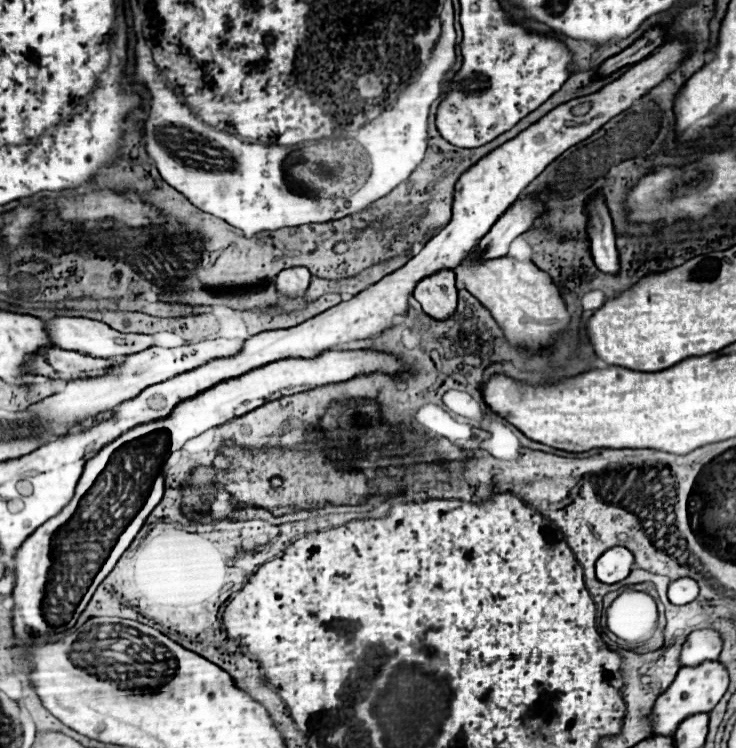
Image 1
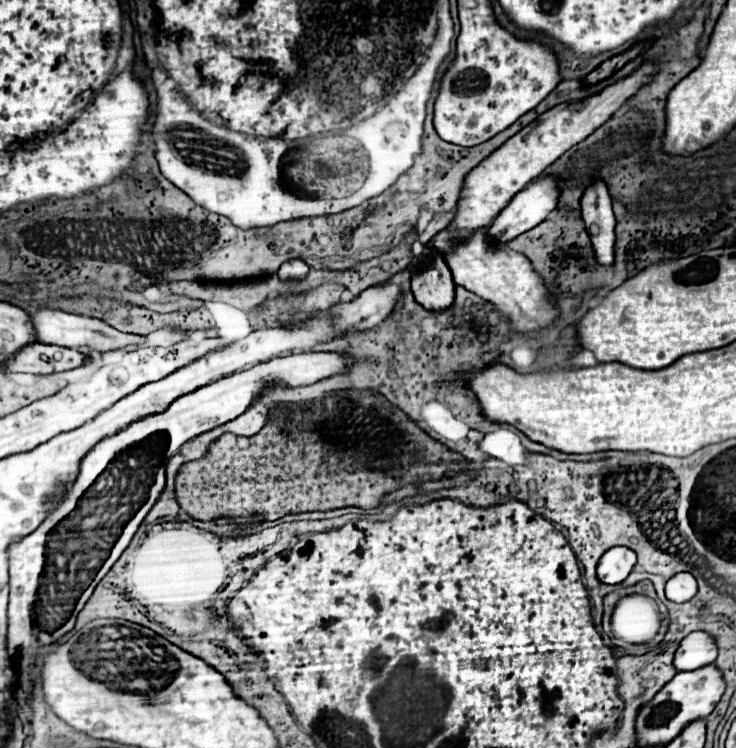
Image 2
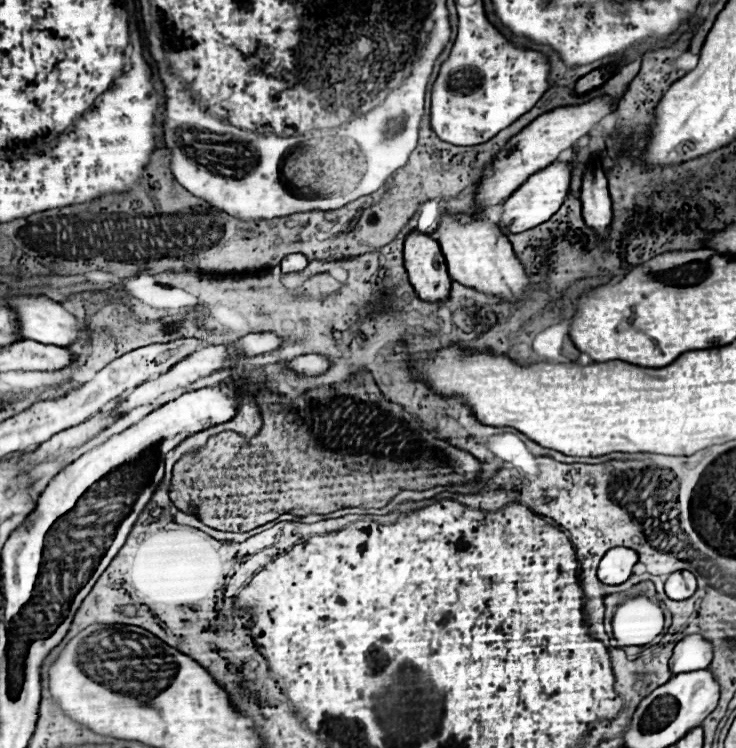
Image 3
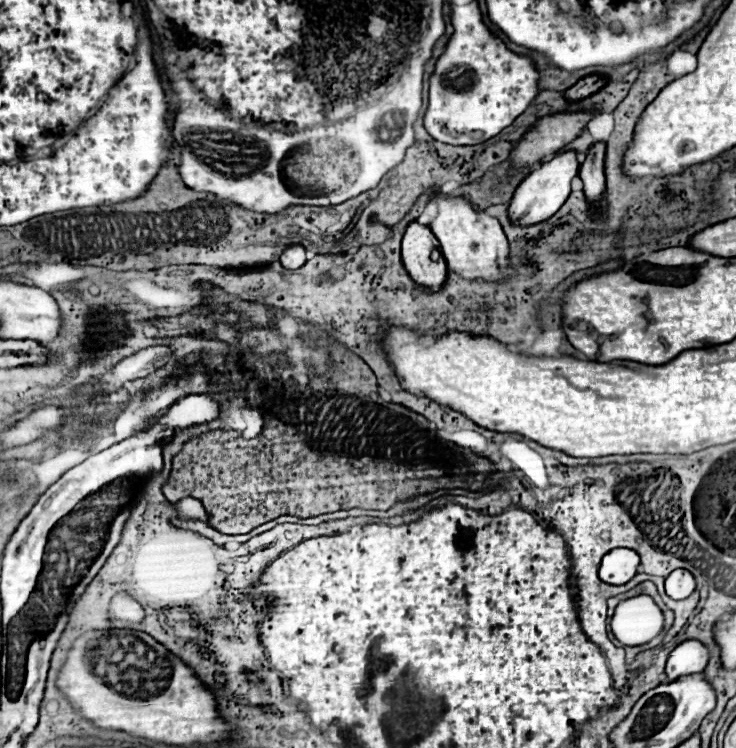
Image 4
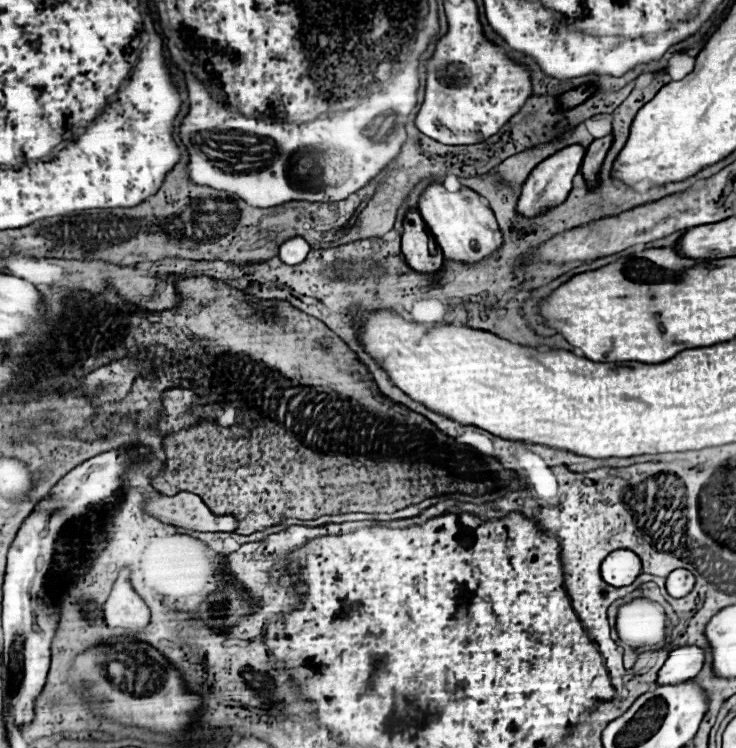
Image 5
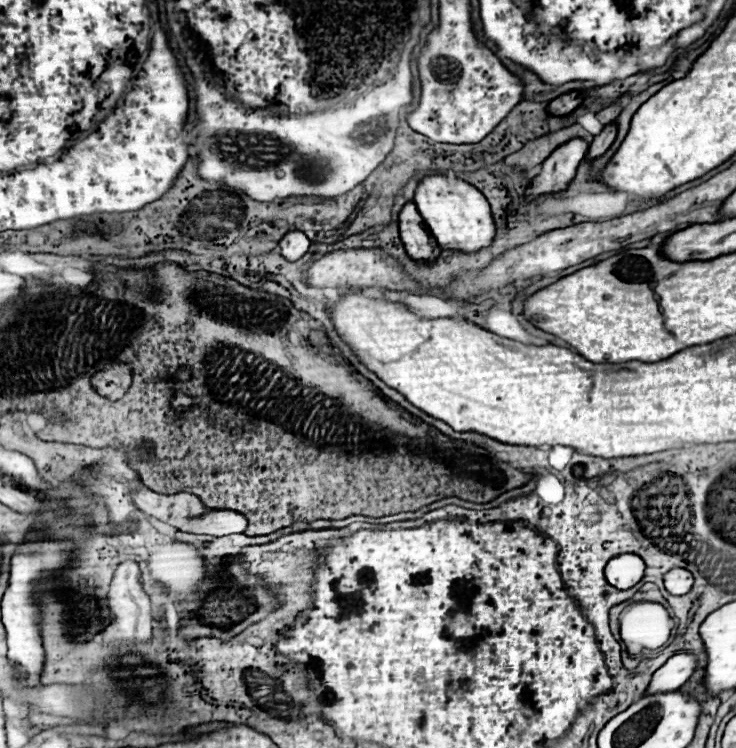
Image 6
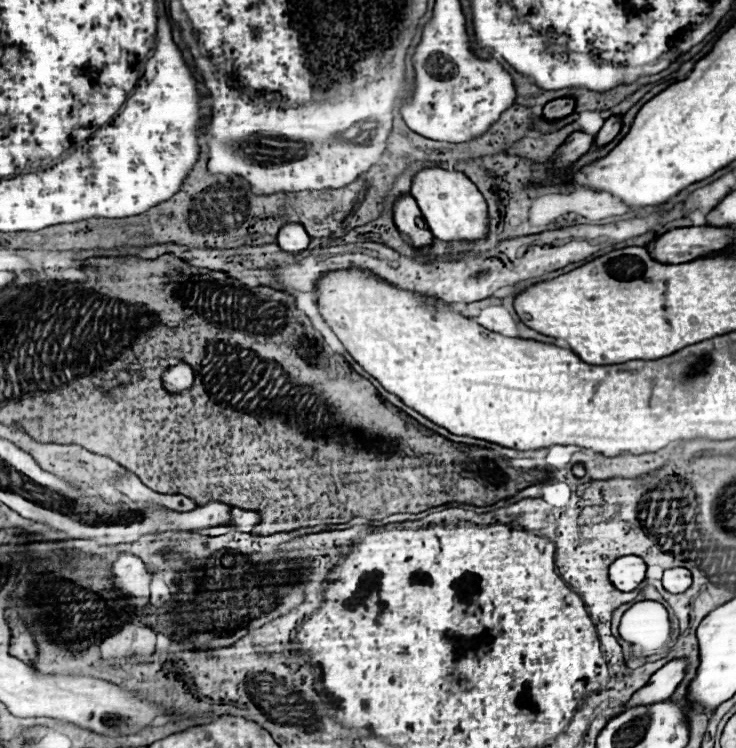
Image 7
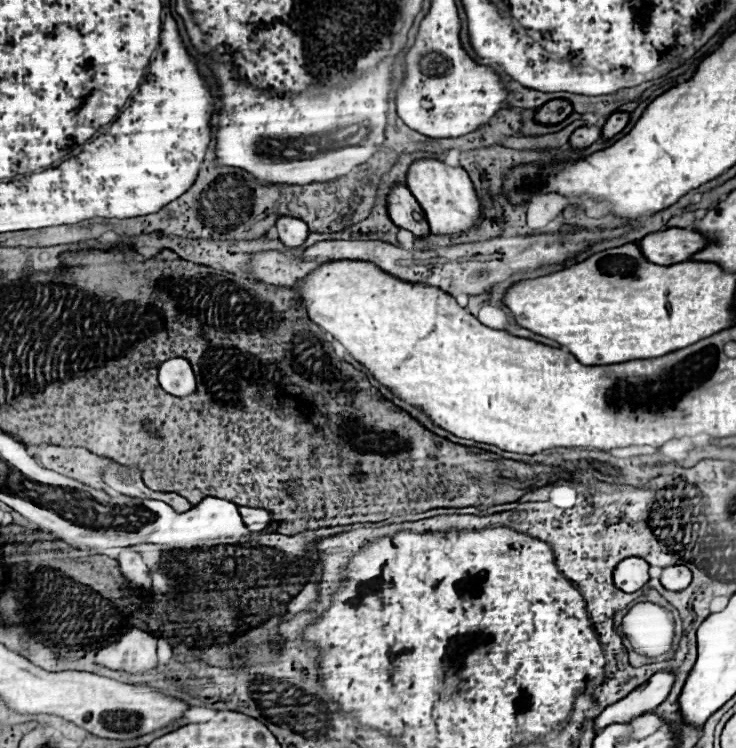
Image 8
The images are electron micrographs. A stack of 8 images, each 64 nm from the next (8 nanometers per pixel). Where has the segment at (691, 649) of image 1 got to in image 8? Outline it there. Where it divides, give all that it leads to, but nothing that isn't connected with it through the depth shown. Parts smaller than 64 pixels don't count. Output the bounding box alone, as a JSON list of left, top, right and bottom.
[594,670,674,732]

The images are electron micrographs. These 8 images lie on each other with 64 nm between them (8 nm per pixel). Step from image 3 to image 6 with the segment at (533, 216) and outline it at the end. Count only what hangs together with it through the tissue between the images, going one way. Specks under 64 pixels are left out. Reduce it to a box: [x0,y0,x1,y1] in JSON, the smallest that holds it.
[526,138,588,200]

